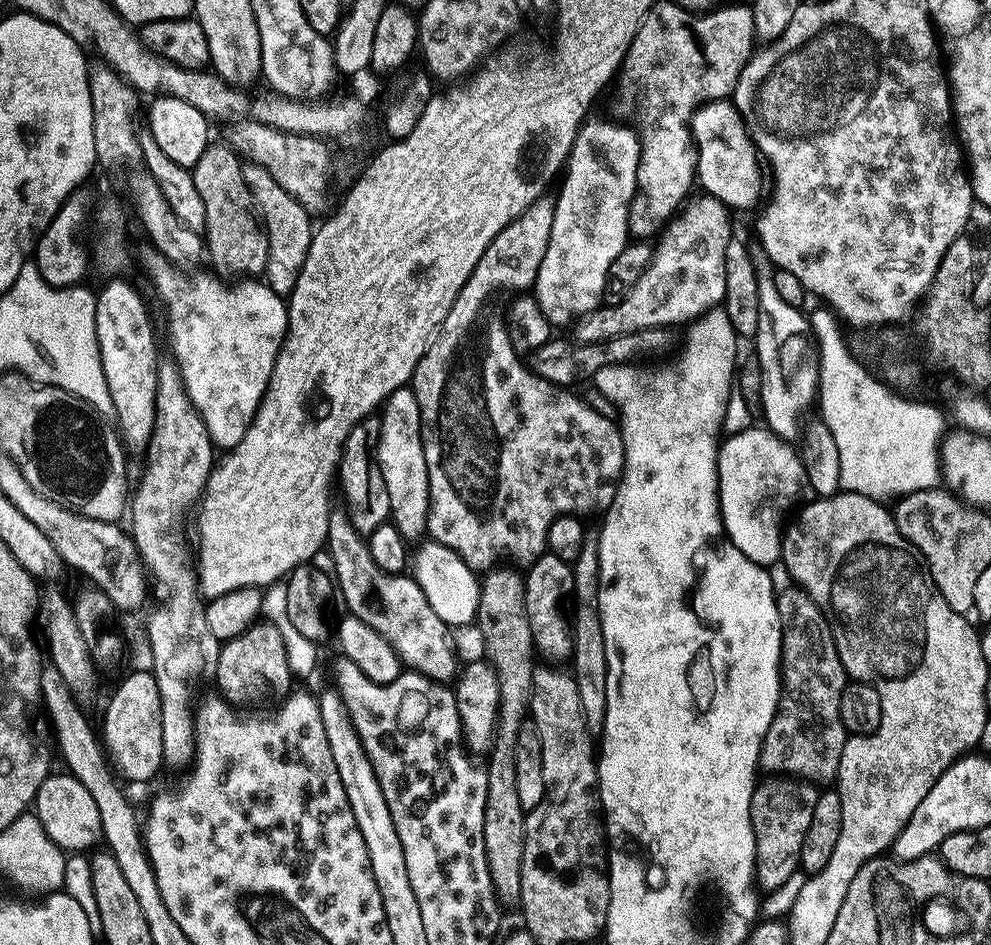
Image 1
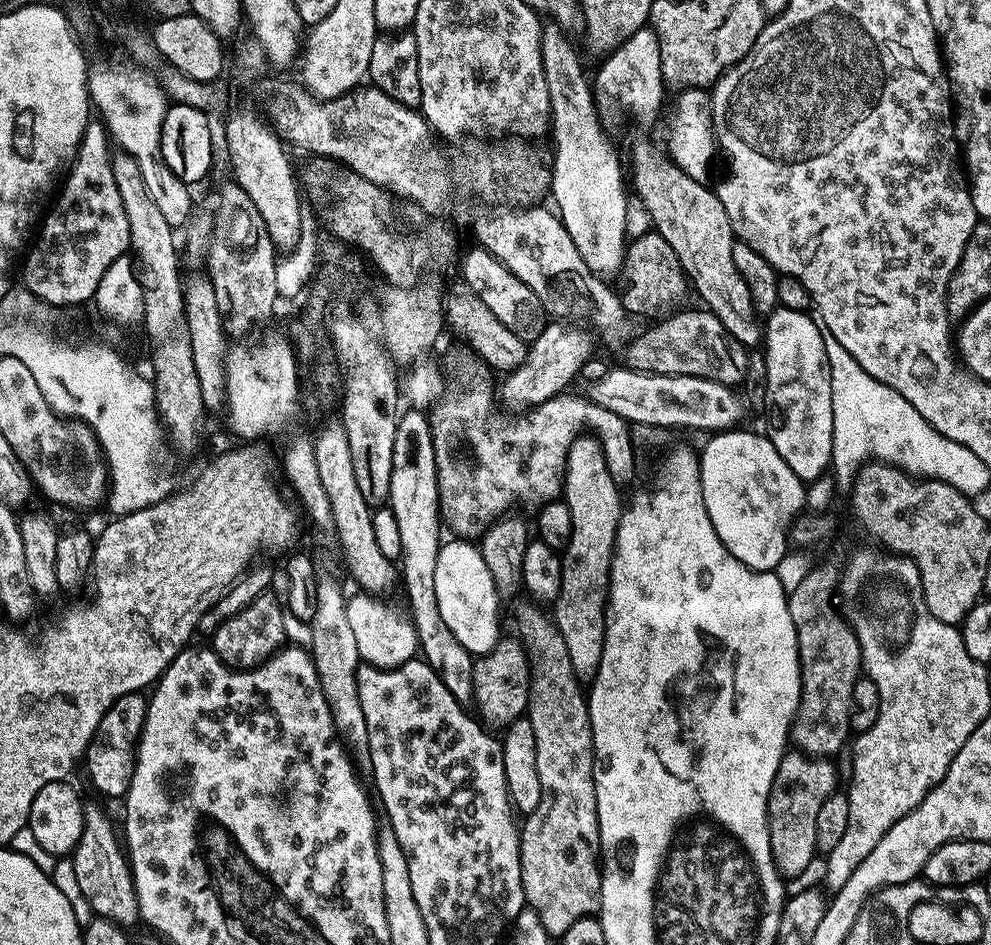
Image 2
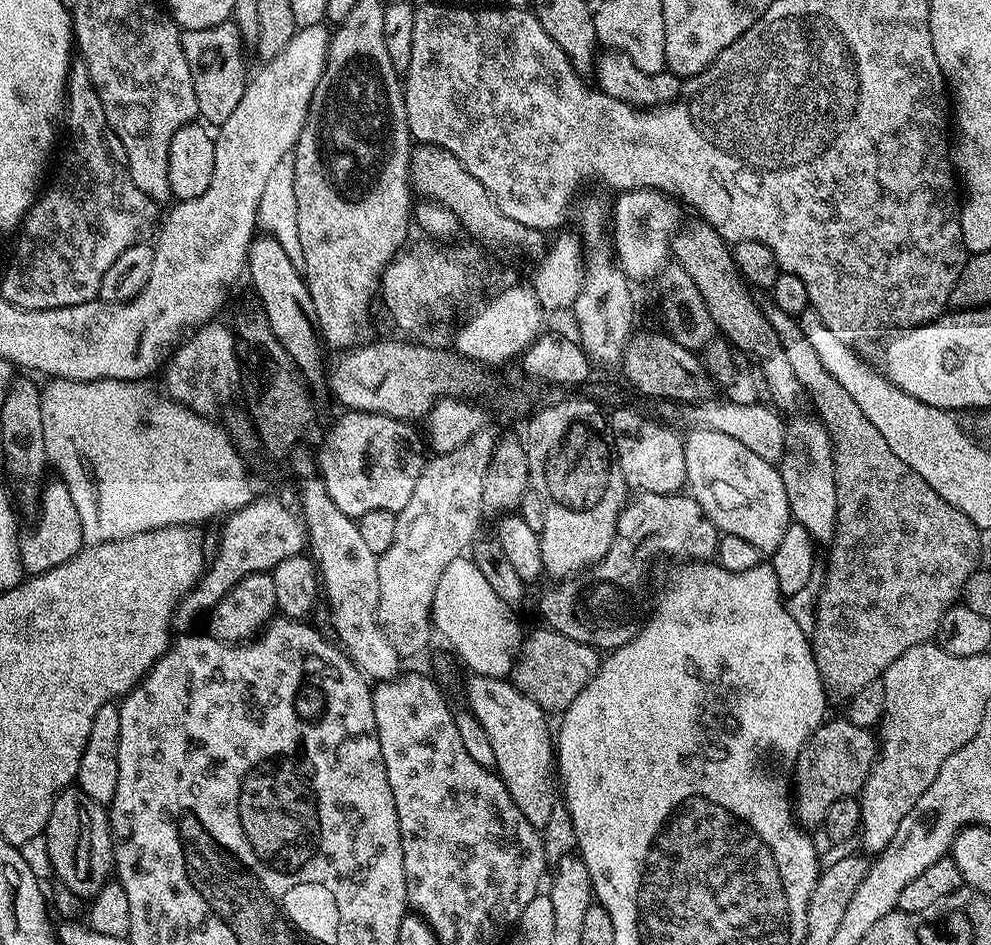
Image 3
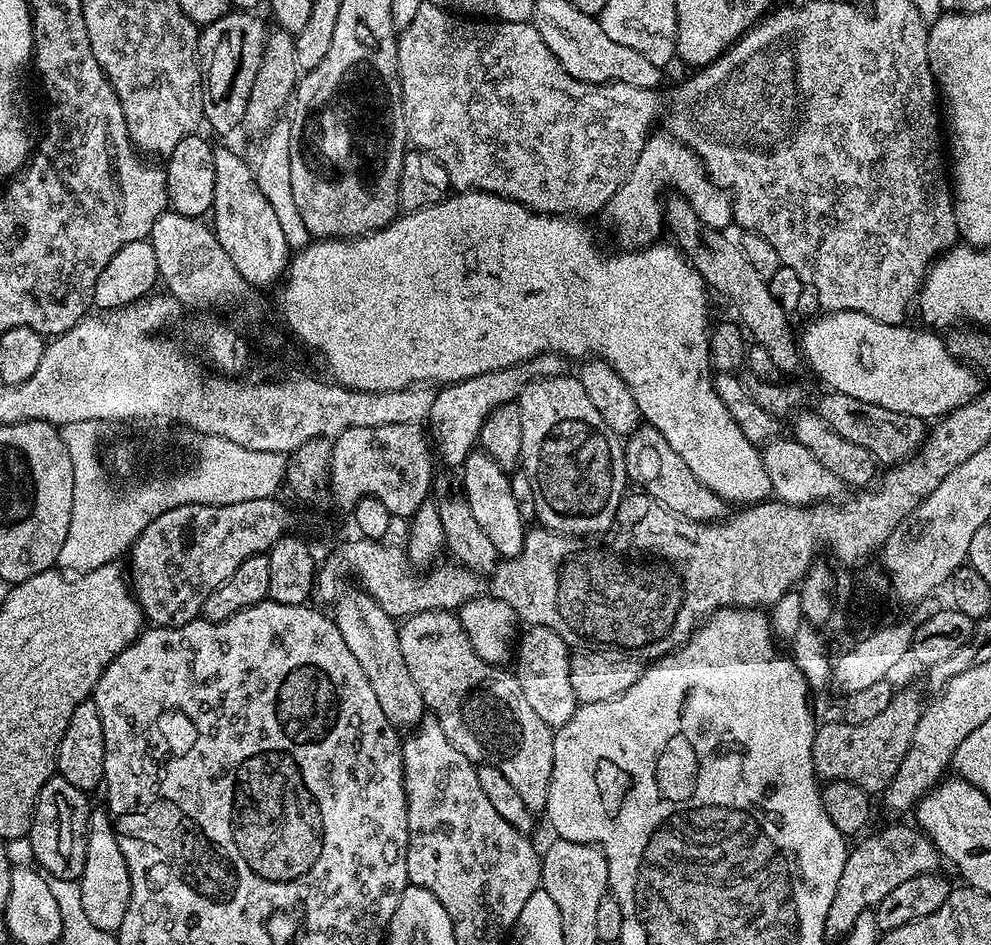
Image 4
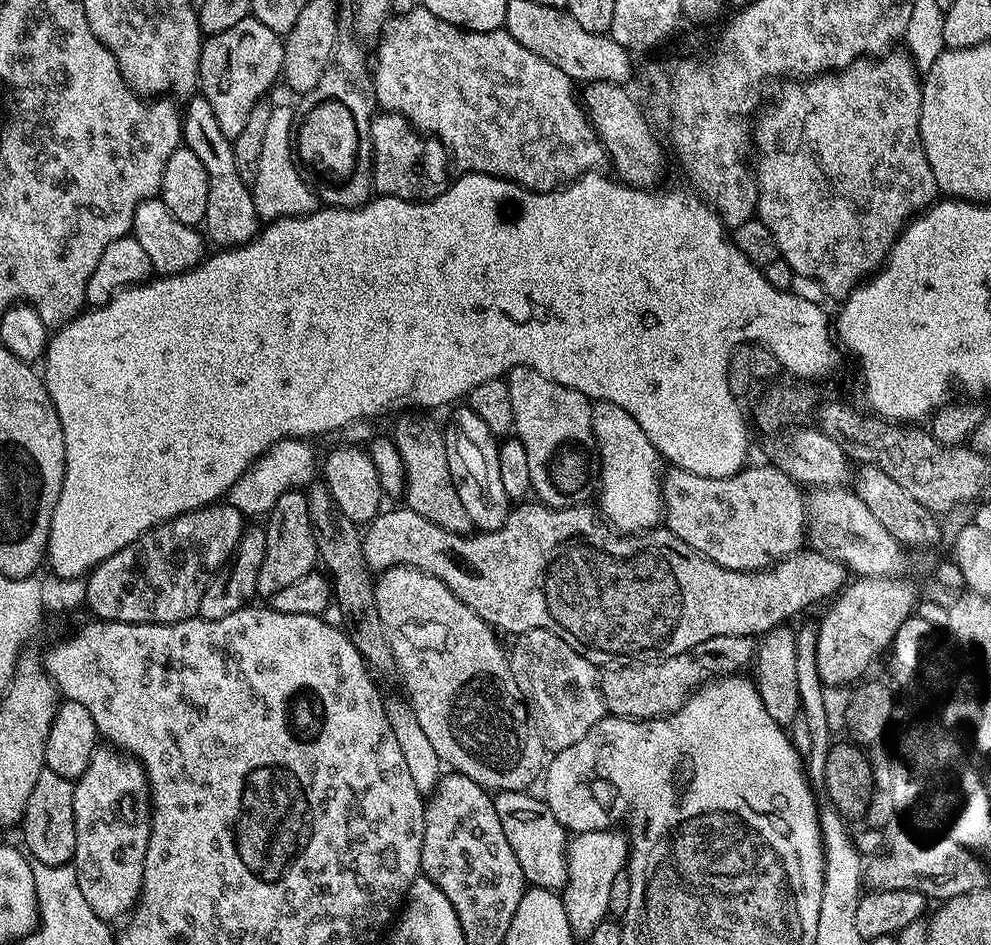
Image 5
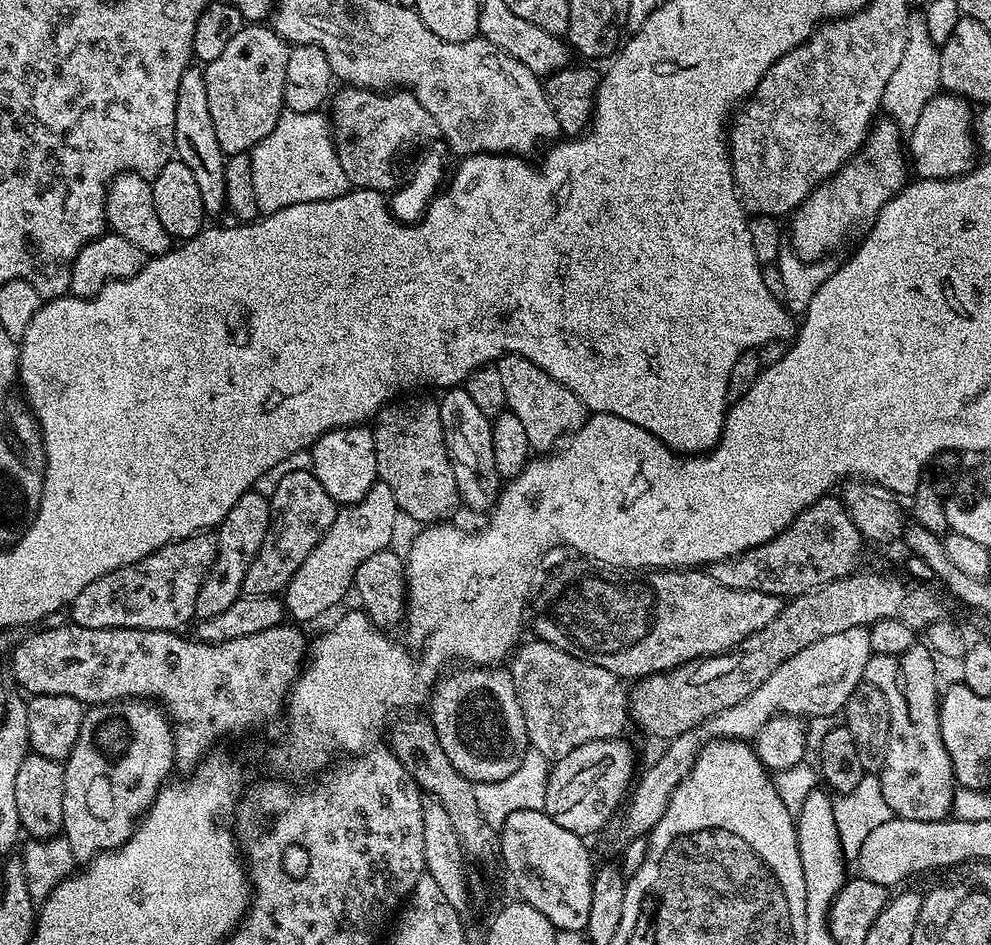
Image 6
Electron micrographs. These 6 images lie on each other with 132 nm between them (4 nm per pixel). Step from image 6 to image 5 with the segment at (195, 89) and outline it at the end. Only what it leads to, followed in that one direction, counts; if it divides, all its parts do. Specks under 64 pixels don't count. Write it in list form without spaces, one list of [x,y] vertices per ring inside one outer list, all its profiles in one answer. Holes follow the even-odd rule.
[[[193,95],[185,104],[188,105],[183,105],[182,108],[182,144],[183,147],[194,150],[198,158],[202,158],[202,166],[205,167],[210,182],[203,231],[207,239],[211,243],[213,240],[216,246],[234,248],[237,244],[249,244],[260,231],[262,221],[256,213],[249,181],[243,180],[238,174],[238,166],[234,166],[232,141],[226,138],[226,134],[222,134],[218,118],[214,118],[214,110],[210,102],[206,102],[204,95]]]

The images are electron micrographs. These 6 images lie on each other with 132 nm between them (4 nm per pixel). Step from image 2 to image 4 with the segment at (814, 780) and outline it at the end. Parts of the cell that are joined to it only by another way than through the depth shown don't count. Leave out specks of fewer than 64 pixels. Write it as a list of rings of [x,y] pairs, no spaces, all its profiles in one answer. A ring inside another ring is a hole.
[[[897,689],[886,710],[870,722],[846,723],[837,720],[821,723],[816,729],[811,748],[817,777],[824,782],[829,780],[850,782],[869,794],[883,793],[894,778],[894,774],[898,774],[898,766],[910,750],[914,730],[925,707],[926,700],[923,700],[914,689]]]

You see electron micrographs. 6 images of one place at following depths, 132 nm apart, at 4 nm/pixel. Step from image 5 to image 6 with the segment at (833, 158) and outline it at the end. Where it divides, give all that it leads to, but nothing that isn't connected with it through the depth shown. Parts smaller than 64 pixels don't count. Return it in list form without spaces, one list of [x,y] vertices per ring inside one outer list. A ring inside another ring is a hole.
[[[891,118],[877,119],[872,124],[867,139],[858,155],[851,162],[847,162],[838,169],[833,176],[829,176],[823,184],[819,184],[808,197],[796,207],[796,211],[791,213],[792,236],[790,232],[790,248],[797,256],[804,260],[823,260],[835,248],[840,248],[848,239],[852,232],[863,234],[875,224],[882,206],[891,196],[897,196],[904,189],[906,181],[910,176],[910,164],[906,159],[906,148],[900,145],[902,130],[896,121]]]

